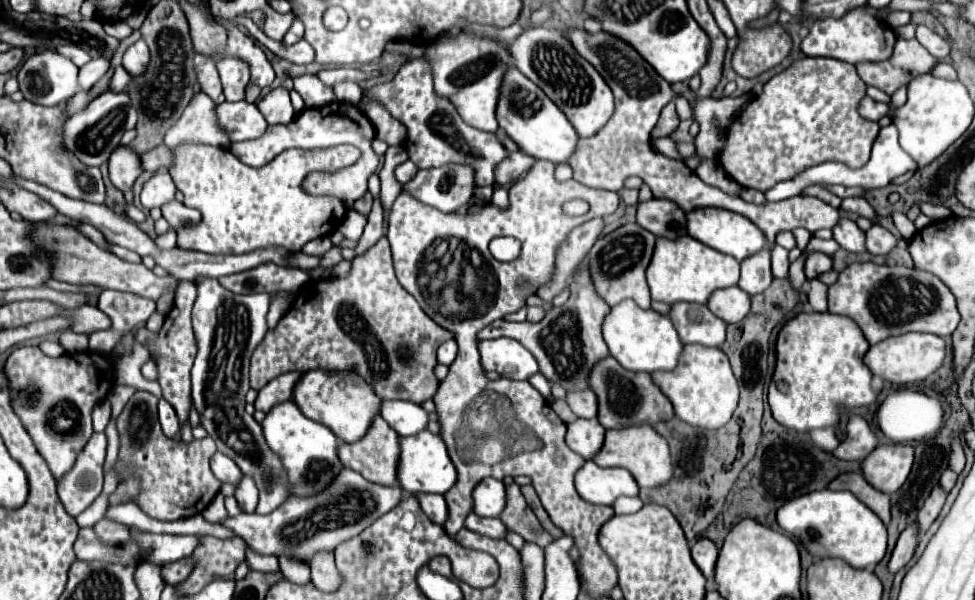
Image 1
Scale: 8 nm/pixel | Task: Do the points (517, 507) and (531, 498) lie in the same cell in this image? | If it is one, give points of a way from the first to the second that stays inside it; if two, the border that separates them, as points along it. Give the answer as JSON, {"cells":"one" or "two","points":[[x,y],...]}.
{"cells":"two","points":[[521,487],[526,503],[532,508],[542,527],[548,533],[551,533],[555,540]]}

